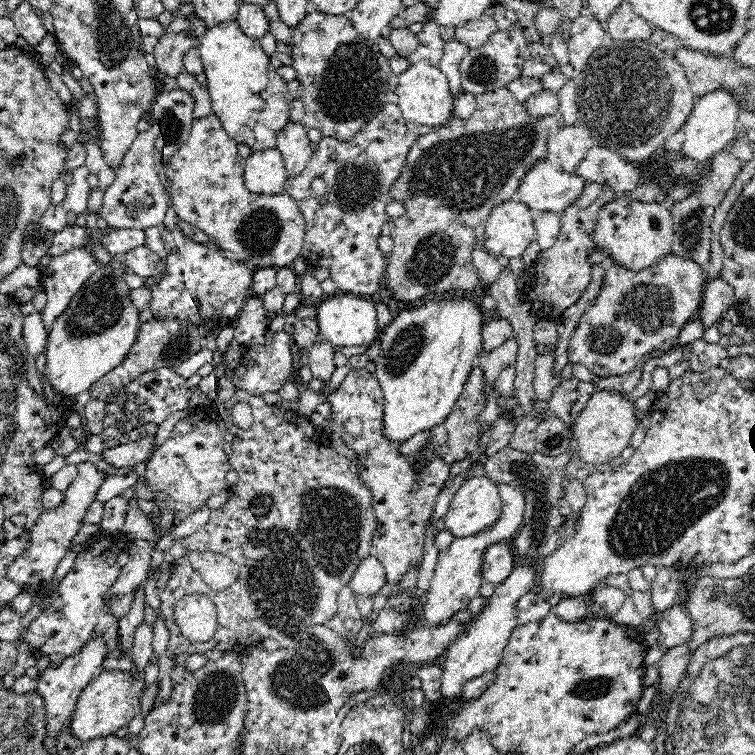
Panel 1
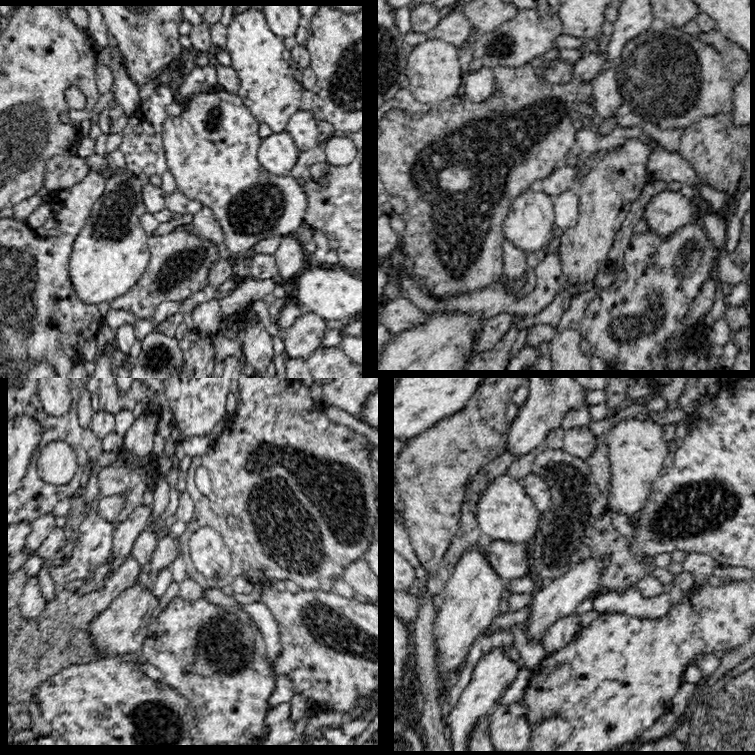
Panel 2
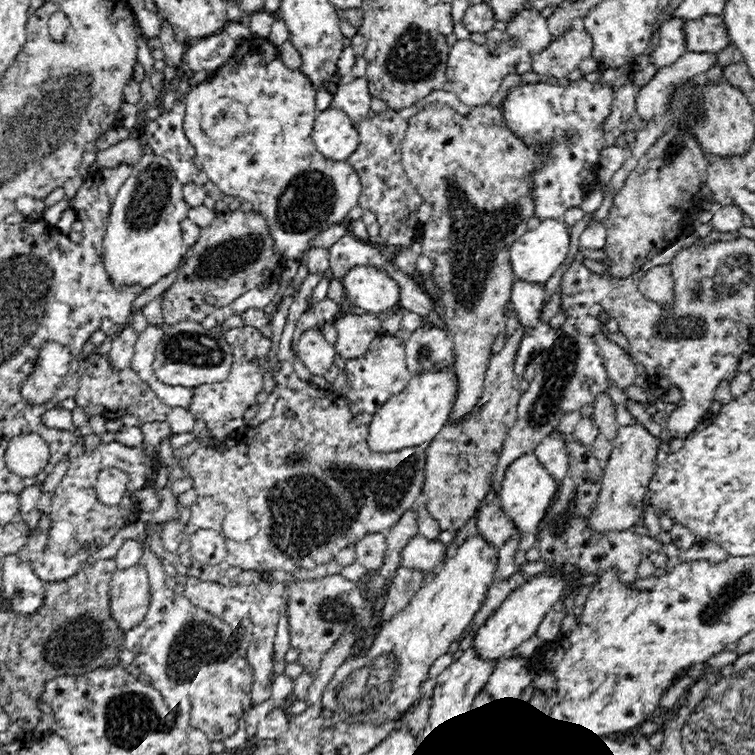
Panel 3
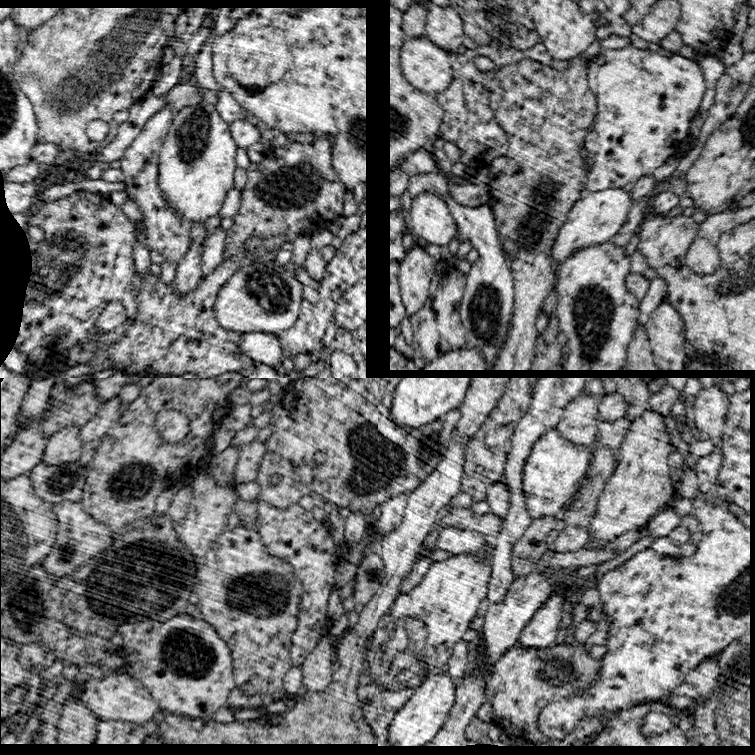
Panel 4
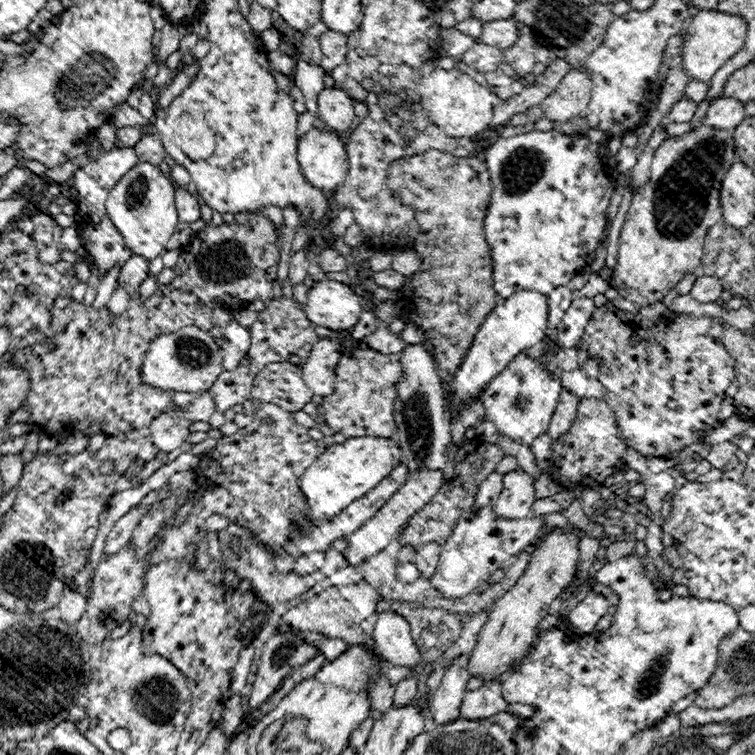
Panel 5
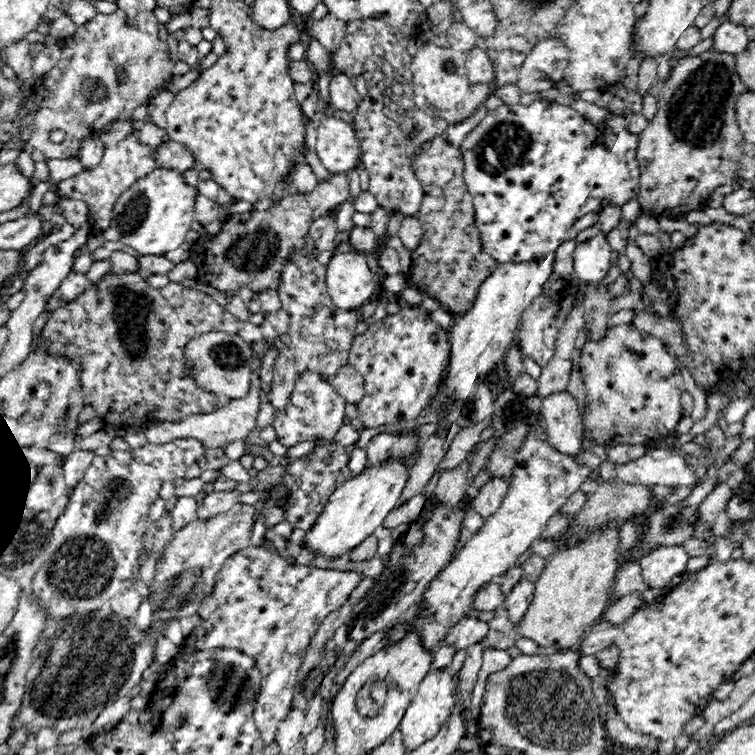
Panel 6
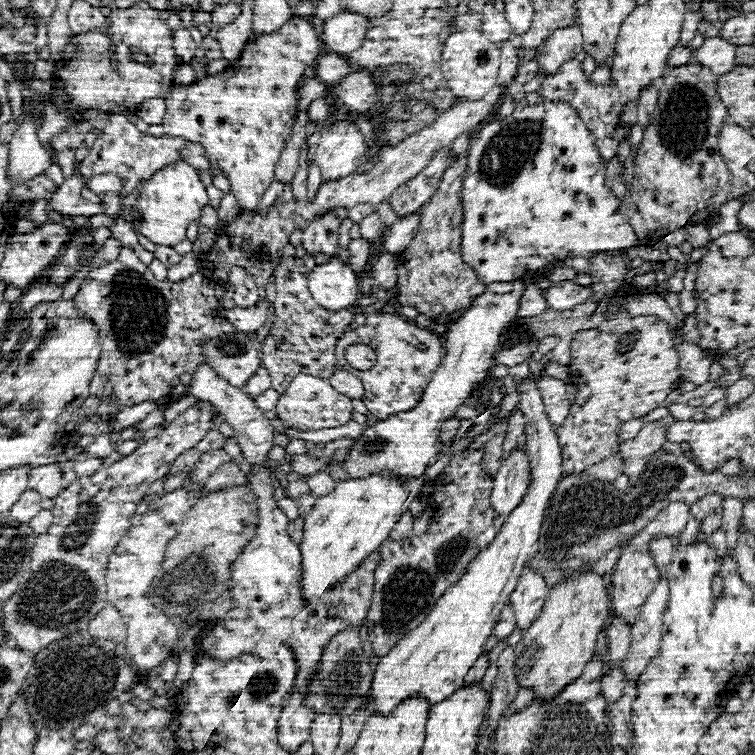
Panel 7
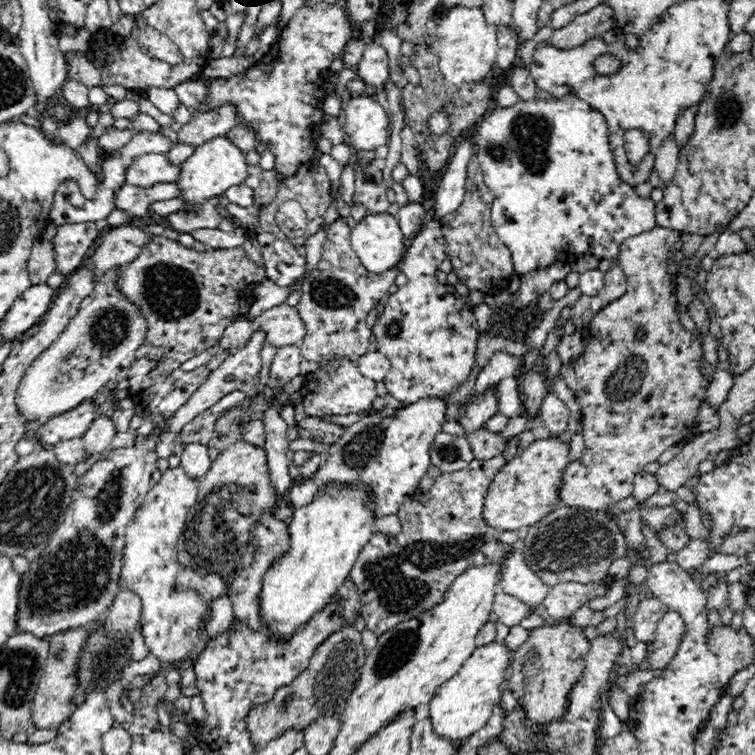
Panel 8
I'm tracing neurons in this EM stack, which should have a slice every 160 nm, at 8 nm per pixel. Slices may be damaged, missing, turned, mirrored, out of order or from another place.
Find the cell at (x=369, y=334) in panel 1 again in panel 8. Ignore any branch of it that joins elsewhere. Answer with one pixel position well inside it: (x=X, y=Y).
(x=378, y=241)

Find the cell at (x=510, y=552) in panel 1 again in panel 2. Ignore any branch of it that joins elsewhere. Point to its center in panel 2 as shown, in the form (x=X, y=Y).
(x=510, y=560)

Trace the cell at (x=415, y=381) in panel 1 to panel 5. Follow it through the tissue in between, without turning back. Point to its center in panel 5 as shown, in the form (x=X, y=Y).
(x=344, y=473)

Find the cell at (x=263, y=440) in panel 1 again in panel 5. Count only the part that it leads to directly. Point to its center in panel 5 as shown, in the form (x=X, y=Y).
(x=262, y=462)

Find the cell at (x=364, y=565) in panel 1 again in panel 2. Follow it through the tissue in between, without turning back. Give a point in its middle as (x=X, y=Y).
(x=398, y=571)

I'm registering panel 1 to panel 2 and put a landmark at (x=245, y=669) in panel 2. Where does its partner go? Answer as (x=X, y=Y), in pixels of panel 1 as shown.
(x=229, y=729)

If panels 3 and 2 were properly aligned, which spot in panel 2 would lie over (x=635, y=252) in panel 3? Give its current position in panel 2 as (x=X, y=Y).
(x=612, y=227)

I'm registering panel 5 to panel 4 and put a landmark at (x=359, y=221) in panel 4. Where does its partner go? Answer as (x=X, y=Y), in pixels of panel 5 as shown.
(x=274, y=306)

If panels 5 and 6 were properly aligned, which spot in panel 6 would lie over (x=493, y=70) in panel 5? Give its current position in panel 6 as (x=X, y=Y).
(x=466, y=50)

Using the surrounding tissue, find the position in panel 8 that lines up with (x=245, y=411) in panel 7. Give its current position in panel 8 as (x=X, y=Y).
(x=265, y=380)

